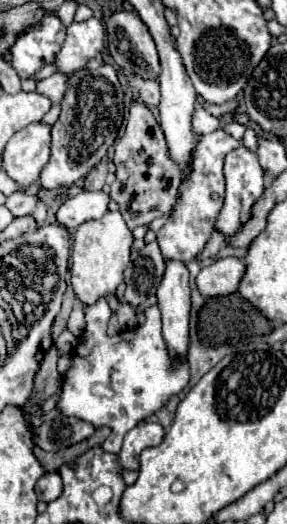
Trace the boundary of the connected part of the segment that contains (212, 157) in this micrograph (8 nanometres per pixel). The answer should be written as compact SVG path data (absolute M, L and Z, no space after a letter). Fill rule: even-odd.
M222 128L214 130L212 134L196 138L196 146L192 150L190 174L186 174L182 178L178 198L174 202L170 218L158 230L158 244L160 244L164 258L180 260L180 262L188 264L192 258L196 258L204 250L204 246L214 230L214 222L218 218L220 206L224 202L224 174L222 174L224 156L238 146L240 146L240 142L234 140L230 134L226 134ZM212 194L216 194L218 200L212 200Z

